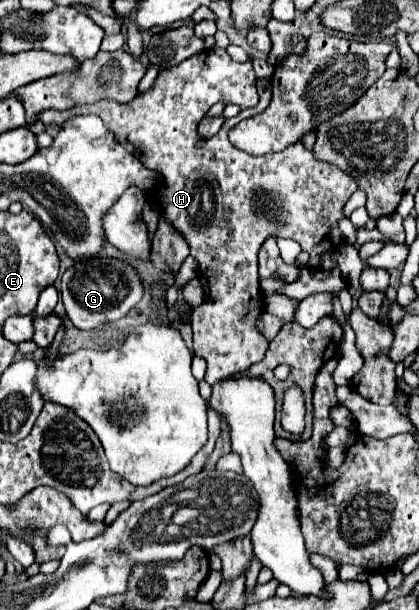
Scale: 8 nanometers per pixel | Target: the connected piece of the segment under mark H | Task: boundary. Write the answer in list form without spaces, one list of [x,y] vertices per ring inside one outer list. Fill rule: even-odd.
[[[213,49],[213,51],[203,51],[199,55],[193,55],[178,65],[166,67],[147,91],[138,94],[129,103],[120,104],[111,99],[101,99],[93,105],[71,107],[67,111],[51,109],[39,115],[39,121],[43,125],[51,125],[51,123],[63,125],[69,117],[95,113],[103,119],[103,123],[109,129],[113,129],[113,133],[117,135],[117,139],[121,141],[125,149],[129,149],[147,169],[153,169],[163,175],[158,198],[157,193],[155,194],[155,205],[159,207],[163,219],[175,231],[179,231],[189,243],[191,257],[199,263],[199,275],[207,279],[209,291],[211,291],[209,299],[205,299],[193,311],[193,317],[191,317],[193,353],[207,361],[205,381],[209,385],[237,371],[243,371],[265,357],[267,339],[255,329],[255,321],[263,313],[263,295],[259,289],[259,273],[257,273],[257,249],[261,247],[261,243],[265,243],[269,235],[293,239],[301,245],[303,251],[309,253],[307,267],[311,271],[319,271],[321,257],[341,245],[339,221],[345,217],[343,205],[357,191],[357,183],[353,181],[353,177],[341,171],[337,165],[319,161],[313,155],[313,151],[305,149],[303,141],[293,143],[293,147],[287,147],[285,151],[267,153],[263,157],[251,157],[245,151],[239,151],[237,147],[233,147],[227,139],[229,129],[233,129],[241,119],[261,113],[261,109],[265,109],[269,103],[271,103],[271,81],[257,79],[257,89],[255,89],[255,73],[253,73],[251,61],[237,63],[227,55],[227,51]],[[217,101],[235,103],[243,111],[237,117],[227,119],[221,131],[217,133],[217,137],[211,137],[205,141],[199,137],[197,125],[207,113],[207,109],[215,105]]]

